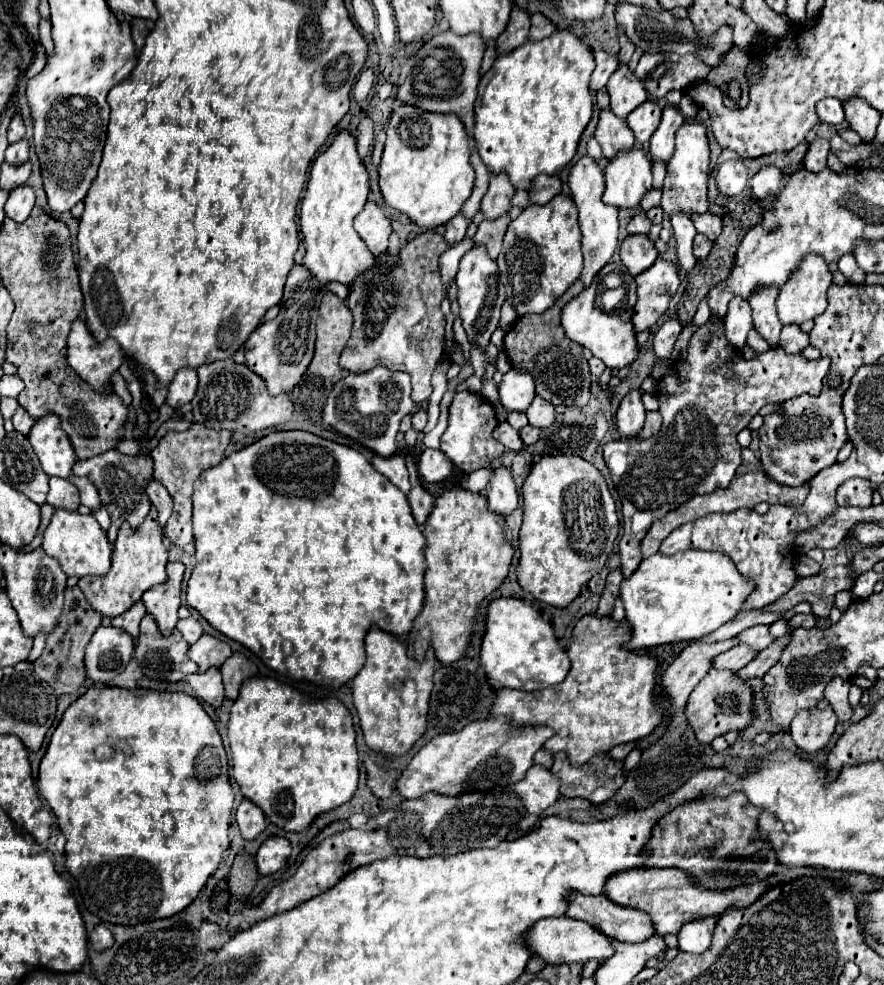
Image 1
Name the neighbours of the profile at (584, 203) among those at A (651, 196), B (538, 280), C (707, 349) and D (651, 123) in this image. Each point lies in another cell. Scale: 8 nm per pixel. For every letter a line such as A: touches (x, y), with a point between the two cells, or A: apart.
A: apart
B: touches (580, 233)
C: apart
D: apart

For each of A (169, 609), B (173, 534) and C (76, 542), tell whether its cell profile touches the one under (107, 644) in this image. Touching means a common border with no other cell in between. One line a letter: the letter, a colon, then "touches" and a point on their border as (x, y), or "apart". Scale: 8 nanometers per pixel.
A: apart
B: apart
C: apart

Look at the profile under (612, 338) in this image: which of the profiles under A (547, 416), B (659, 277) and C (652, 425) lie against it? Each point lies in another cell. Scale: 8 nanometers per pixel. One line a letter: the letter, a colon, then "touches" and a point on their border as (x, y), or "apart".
A: apart
B: touches (632, 320)
C: apart

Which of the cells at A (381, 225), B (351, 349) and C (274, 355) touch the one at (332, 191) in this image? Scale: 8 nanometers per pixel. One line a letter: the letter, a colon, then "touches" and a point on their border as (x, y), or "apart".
A: touches (360, 236)
B: touches (363, 272)
C: touches (312, 275)

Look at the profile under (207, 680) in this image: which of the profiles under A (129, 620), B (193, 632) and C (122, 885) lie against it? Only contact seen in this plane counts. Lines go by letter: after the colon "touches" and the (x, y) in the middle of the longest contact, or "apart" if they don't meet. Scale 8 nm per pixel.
A: apart
B: apart
C: touches (195, 697)

